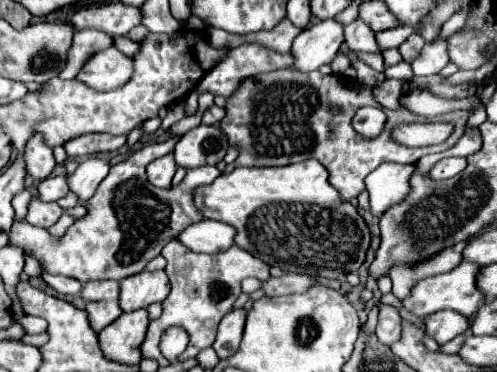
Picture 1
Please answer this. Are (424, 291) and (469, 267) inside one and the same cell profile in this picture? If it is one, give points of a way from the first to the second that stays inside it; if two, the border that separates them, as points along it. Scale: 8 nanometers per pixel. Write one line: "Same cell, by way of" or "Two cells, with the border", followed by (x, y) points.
Same cell, by way of (439, 296)

